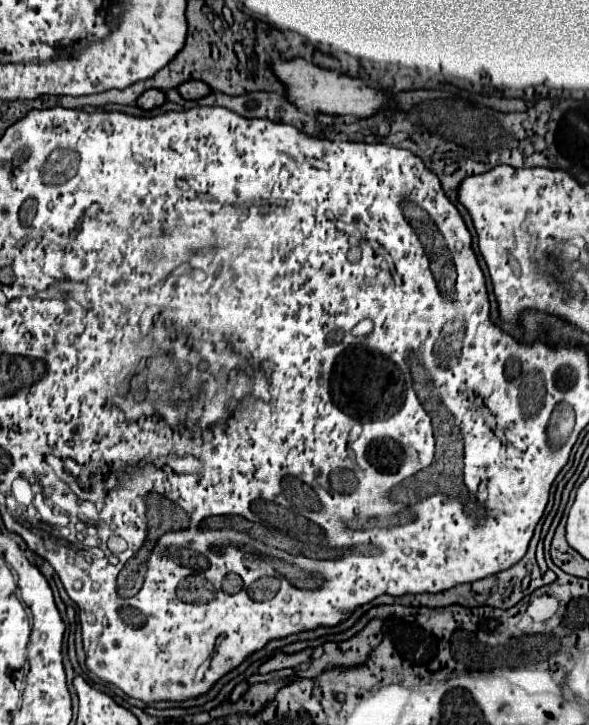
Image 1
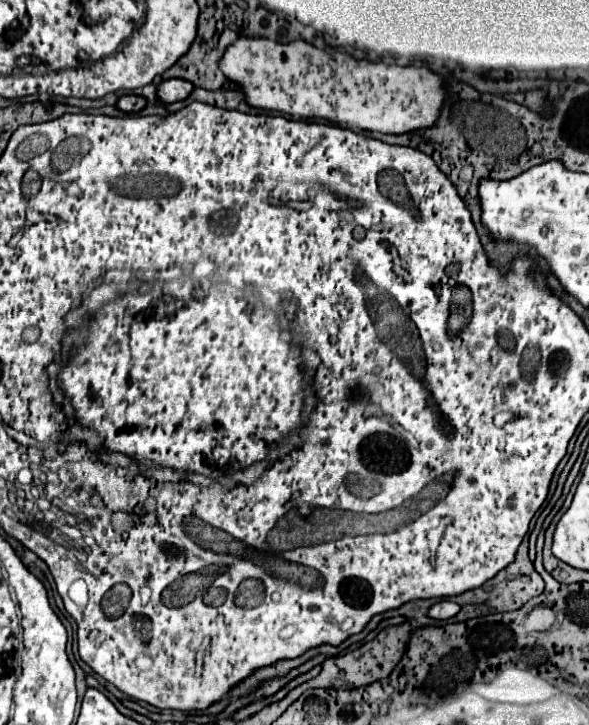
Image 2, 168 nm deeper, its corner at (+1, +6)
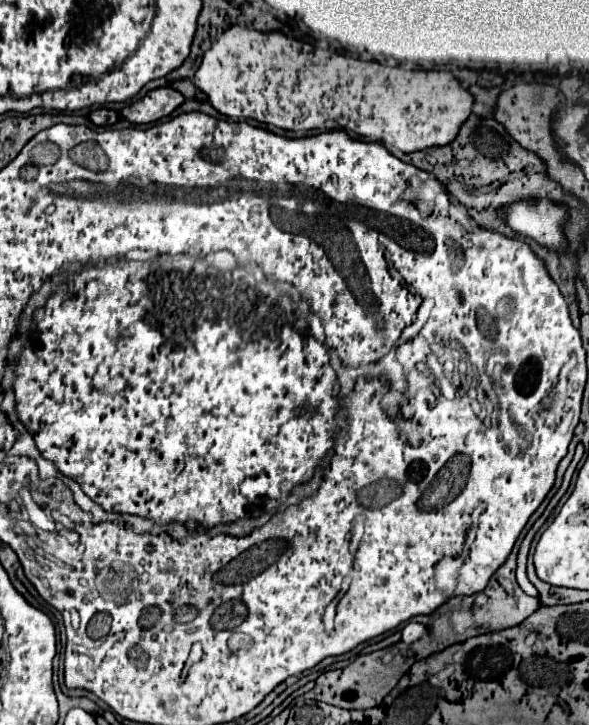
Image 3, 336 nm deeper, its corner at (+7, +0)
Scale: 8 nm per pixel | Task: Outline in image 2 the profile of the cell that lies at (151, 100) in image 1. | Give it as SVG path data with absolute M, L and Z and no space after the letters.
M124 95L118 99L118 109L126 111L126 113L138 113L142 107L146 107L146 97L140 95Z

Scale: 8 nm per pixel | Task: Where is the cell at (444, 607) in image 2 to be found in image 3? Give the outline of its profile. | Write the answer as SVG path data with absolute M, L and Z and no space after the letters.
M408 623L404 629L402 629L402 641L404 643L414 643L416 639L420 639L424 635L424 627L418 625L418 623Z

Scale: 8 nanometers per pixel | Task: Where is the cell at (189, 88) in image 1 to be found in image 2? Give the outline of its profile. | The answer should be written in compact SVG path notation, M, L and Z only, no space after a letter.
M168 79L164 83L158 85L158 97L164 103L174 103L174 101L182 101L192 93L194 85L190 81L184 79Z

